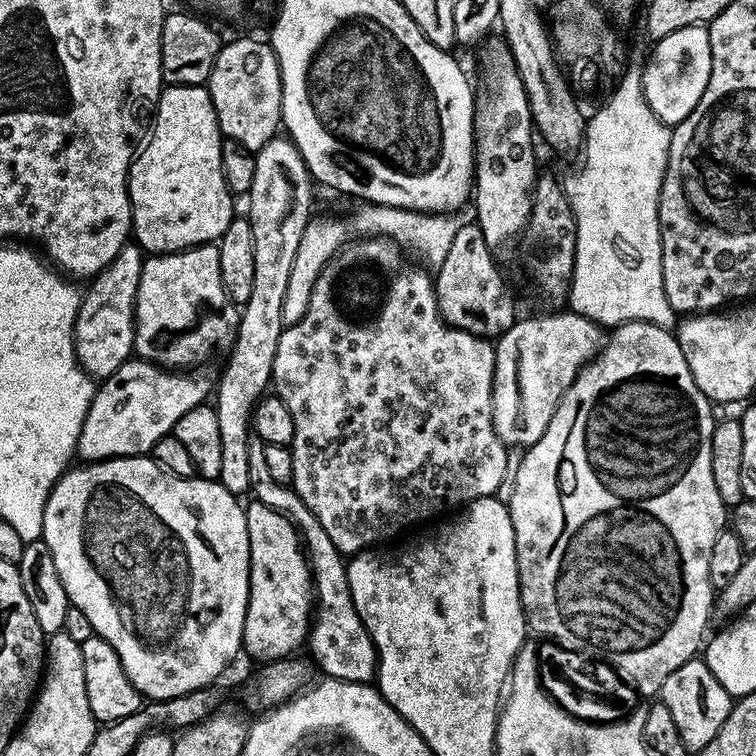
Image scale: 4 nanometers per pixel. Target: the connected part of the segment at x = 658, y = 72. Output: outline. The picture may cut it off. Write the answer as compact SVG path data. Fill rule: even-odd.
M703 24L682 26L682 30L674 30L674 34L666 34L666 38L655 41L652 57L642 68L644 81L644 97L661 122L669 126L681 124L698 106L698 98L702 98L702 90L706 90L706 82L710 82L712 55L710 54L710 38L708 29Z

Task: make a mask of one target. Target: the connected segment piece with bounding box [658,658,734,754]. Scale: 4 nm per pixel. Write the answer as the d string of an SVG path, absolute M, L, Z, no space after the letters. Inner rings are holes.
M703 659L687 660L659 690L659 699L670 709L670 715L678 726L678 734L682 734L682 742L689 753L695 754L702 750L718 734L722 724L726 722L734 705L733 697L726 690L722 690L722 682L710 674Z

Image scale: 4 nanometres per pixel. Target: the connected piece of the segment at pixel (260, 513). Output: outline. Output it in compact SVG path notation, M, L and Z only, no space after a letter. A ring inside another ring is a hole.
M252 500L244 509L244 517L250 538L250 570L242 648L259 662L282 660L307 641L312 626L312 569L308 567L300 534L287 516Z

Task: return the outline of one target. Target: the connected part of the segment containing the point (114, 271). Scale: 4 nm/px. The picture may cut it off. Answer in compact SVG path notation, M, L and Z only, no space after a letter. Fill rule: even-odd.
M126 243L122 250L118 250L118 254L114 254L114 262L91 277L89 284L92 285L83 289L72 341L78 362L93 381L99 382L114 374L114 370L118 370L118 366L122 366L133 355L136 347L138 278L142 278L145 259L139 244Z

